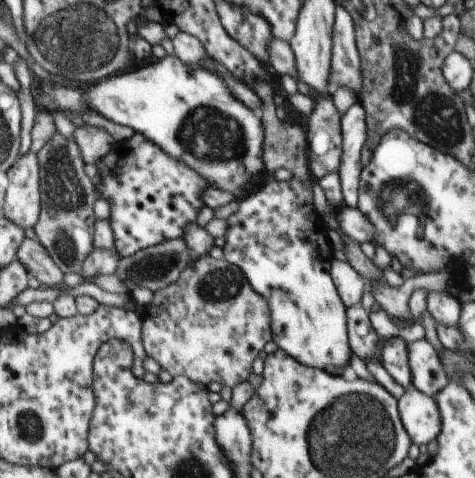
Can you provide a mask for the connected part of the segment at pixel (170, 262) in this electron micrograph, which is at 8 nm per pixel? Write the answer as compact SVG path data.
M173 239L134 253L132 257L120 257L115 276L124 282L129 293L136 287L149 288L155 293L175 283L179 279L180 273L191 263L192 258L184 239Z

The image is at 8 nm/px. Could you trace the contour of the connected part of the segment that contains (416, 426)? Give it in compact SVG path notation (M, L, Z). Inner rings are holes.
M411 387L398 401L402 424L414 444L428 444L441 431L441 412L434 397Z

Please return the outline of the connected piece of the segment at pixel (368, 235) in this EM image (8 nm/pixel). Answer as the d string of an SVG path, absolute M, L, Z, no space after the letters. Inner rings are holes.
M342 204L342 208L338 208L334 215L342 229L342 232L356 240L360 244L364 242L373 242L375 228L369 218L362 214L358 207L351 207Z

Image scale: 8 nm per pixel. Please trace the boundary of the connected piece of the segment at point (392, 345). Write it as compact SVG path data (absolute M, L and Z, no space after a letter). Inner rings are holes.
M400 336L389 338L382 347L382 366L405 389L412 386L407 342Z

